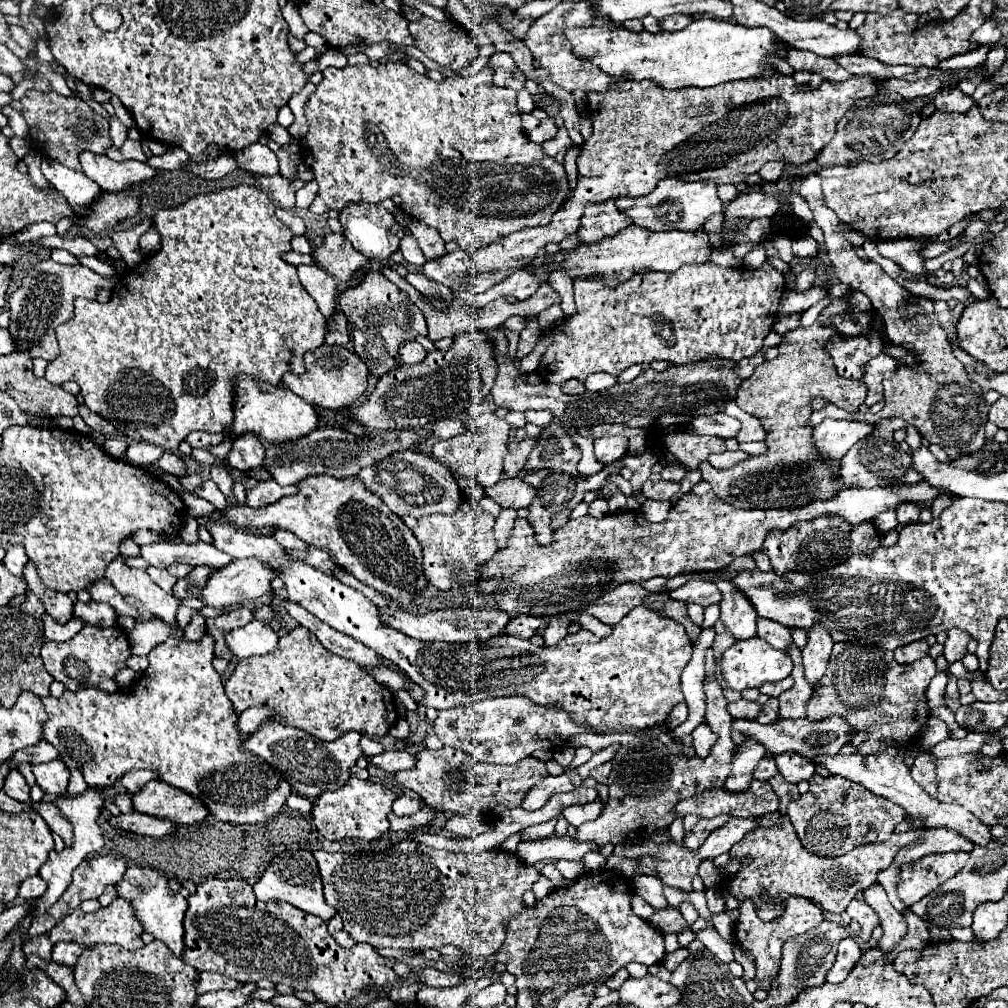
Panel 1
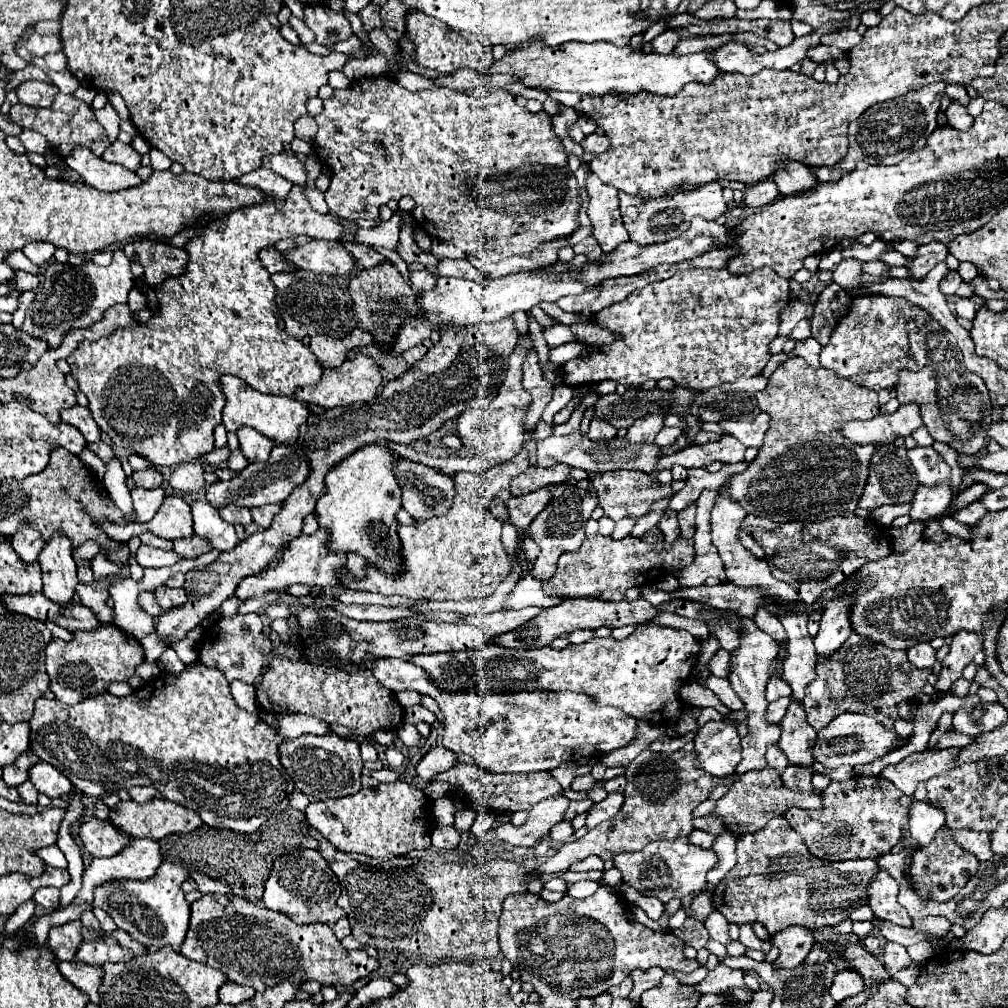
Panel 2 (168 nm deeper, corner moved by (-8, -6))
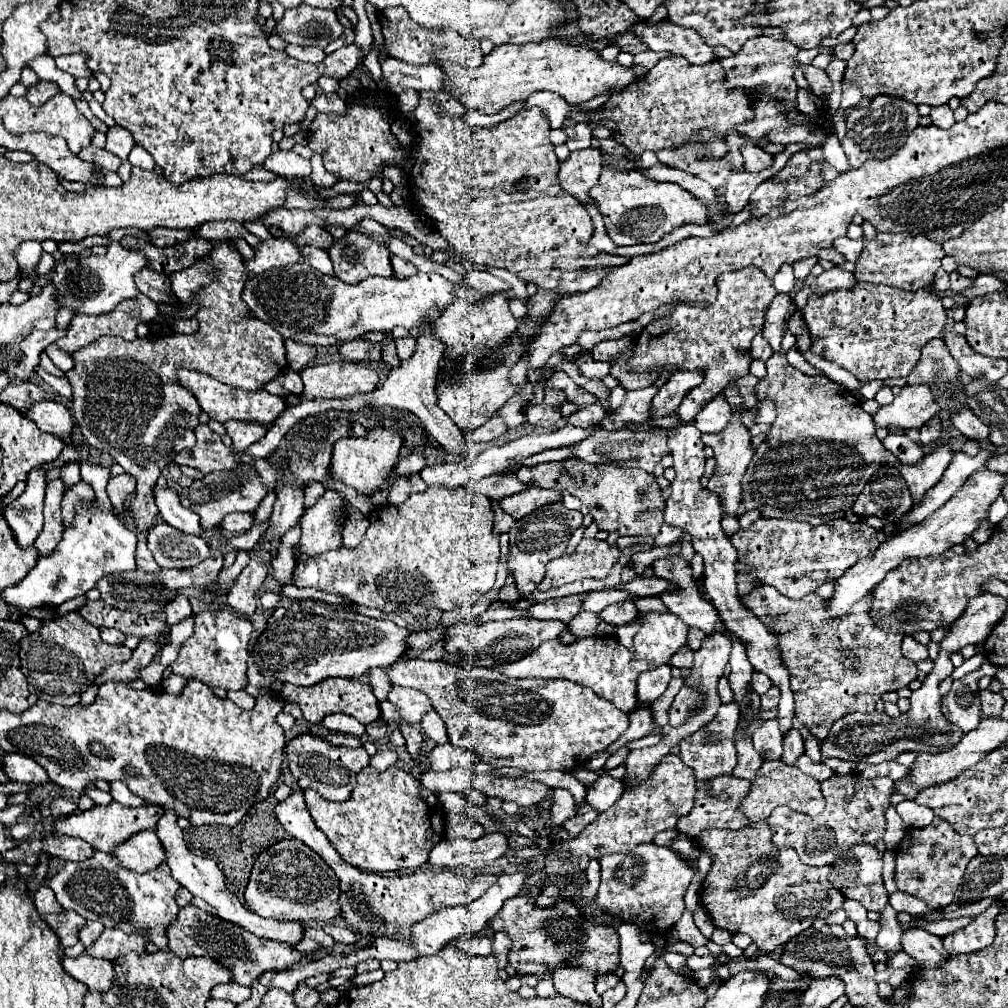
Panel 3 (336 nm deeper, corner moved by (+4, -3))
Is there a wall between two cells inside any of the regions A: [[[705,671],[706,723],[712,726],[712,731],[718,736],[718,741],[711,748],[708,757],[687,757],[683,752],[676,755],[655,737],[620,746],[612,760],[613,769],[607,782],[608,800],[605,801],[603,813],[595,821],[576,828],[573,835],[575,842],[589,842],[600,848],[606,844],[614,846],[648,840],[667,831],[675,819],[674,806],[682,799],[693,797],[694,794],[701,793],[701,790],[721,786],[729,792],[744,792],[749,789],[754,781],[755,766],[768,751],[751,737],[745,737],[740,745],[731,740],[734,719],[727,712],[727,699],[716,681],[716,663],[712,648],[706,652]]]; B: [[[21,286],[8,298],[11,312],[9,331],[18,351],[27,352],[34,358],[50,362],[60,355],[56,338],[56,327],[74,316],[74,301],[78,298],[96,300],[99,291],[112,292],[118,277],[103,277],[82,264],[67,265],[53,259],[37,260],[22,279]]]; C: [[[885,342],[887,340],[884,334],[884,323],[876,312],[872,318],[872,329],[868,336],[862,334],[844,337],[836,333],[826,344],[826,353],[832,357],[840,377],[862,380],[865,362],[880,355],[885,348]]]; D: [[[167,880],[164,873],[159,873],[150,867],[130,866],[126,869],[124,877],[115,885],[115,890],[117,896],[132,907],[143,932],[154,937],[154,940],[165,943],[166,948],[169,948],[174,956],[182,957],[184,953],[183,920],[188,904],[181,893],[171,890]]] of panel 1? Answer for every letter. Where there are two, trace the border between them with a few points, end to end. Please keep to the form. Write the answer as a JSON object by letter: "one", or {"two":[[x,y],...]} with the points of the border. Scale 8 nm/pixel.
{"A":{"two":[[736,745],[732,755],[731,769],[723,781],[724,785]]},"B":"one","C":"one","D":"one"}

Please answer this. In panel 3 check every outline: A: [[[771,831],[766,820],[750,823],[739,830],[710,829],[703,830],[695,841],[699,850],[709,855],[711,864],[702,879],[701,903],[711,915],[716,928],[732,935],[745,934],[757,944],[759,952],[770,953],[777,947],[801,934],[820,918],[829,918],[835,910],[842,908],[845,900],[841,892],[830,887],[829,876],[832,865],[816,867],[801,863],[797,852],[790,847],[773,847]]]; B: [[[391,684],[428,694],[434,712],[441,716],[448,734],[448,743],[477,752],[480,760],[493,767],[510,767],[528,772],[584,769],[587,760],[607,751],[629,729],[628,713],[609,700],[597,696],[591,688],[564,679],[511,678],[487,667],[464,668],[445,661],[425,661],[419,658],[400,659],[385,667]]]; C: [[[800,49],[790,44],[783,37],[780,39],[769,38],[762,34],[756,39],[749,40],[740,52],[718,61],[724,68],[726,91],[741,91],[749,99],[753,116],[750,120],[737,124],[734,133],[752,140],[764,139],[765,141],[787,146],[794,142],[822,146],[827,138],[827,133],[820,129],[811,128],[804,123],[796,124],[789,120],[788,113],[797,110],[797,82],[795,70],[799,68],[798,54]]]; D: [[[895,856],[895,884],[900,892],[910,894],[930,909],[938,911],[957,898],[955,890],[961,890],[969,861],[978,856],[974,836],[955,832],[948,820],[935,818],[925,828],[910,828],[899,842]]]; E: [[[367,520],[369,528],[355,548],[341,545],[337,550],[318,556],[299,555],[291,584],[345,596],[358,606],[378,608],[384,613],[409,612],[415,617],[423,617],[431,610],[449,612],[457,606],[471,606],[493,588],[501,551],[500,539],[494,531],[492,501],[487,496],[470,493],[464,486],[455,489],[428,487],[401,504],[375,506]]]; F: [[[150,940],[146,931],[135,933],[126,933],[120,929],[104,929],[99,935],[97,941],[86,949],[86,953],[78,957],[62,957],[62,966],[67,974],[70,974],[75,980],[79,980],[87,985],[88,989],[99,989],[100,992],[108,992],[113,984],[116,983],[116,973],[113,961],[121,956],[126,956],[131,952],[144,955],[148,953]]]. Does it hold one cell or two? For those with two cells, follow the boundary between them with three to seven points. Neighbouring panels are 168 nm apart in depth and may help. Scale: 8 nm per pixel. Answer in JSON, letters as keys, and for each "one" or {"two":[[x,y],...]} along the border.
{"A":"one","B":"one","C":"one","D":"one","E":"one","F":{"two":[[85,953],[97,957],[105,957],[112,961]]}}

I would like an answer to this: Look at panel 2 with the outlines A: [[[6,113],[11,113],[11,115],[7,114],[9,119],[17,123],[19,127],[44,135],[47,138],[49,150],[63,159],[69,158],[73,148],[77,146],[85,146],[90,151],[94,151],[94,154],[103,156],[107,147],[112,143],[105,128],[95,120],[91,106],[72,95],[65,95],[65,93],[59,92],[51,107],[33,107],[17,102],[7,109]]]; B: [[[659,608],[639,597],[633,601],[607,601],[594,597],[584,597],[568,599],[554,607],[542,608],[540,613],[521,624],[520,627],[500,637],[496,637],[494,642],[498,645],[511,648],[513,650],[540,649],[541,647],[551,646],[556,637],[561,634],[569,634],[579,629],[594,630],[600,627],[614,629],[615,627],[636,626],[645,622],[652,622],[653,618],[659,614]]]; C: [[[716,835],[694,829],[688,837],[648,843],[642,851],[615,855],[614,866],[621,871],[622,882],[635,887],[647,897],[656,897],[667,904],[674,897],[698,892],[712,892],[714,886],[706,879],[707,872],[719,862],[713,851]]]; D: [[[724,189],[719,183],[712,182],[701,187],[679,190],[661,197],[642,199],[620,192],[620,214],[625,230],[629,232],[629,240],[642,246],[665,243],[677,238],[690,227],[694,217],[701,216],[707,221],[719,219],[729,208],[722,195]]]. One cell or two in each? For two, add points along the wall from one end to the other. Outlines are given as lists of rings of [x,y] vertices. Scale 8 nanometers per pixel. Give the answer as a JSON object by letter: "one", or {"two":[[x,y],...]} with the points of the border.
{"A":"one","B":"one","C":{"two":[[688,837],[692,844],[702,848],[712,848]]},"D":"one"}

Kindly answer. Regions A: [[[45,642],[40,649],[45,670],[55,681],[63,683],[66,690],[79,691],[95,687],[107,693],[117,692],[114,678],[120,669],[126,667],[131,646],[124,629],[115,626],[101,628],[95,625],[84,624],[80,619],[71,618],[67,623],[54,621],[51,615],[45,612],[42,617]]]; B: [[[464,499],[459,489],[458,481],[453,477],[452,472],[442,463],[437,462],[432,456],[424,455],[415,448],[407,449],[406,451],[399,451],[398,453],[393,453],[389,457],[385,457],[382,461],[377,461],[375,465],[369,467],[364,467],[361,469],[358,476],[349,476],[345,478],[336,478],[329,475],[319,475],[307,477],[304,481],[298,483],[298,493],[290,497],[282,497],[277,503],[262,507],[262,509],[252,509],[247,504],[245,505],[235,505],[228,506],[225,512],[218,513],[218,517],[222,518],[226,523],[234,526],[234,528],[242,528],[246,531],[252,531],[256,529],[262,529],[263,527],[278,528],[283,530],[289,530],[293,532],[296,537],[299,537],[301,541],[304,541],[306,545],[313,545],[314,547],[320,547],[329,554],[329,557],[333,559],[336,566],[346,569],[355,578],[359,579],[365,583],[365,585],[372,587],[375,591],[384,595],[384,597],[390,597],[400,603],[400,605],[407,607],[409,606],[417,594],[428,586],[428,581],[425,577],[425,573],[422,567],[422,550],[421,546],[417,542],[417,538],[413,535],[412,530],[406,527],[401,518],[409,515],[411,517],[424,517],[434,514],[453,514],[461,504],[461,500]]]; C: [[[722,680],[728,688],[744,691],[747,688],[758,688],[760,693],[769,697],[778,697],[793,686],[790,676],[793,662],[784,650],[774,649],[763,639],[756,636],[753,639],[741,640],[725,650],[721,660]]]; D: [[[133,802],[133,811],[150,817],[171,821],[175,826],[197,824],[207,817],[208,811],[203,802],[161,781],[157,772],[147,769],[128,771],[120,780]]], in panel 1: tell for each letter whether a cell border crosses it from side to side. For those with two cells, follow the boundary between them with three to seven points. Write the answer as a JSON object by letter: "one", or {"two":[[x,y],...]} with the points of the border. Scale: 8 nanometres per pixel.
{"A":{"two":[[84,624],[69,639],[60,642],[50,639],[46,640]]},"B":{"two":[[357,476],[371,492],[379,496],[400,518]]},"C":{"two":[[789,676],[776,681],[766,681],[758,688]]},"D":{"two":[[157,778],[149,780],[131,796]]}}

